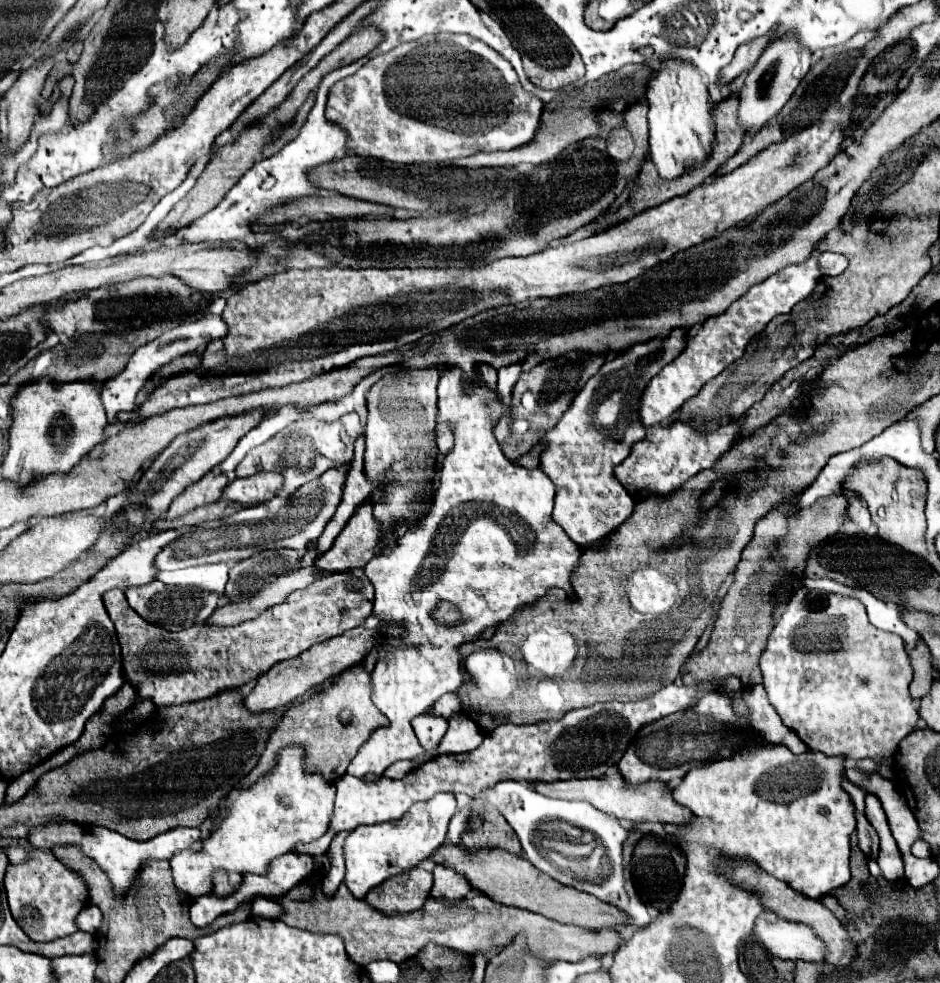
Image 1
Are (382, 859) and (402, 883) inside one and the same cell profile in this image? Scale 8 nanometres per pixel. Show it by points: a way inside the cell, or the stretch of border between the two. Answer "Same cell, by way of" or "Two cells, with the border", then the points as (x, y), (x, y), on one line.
Two cells, with the border (364, 899), (369, 890), (372, 890), (375, 886), (380, 886), (381, 882), (397, 876), (397, 874), (408, 872), (419, 865)

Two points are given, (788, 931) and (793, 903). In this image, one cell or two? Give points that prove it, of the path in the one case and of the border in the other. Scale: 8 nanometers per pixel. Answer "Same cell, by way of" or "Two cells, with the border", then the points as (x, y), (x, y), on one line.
Two cells, with the border (768, 911), (775, 912), (781, 918), (786, 918), (793, 922), (802, 922), (810, 926), (813, 932), (825, 943), (825, 961)

